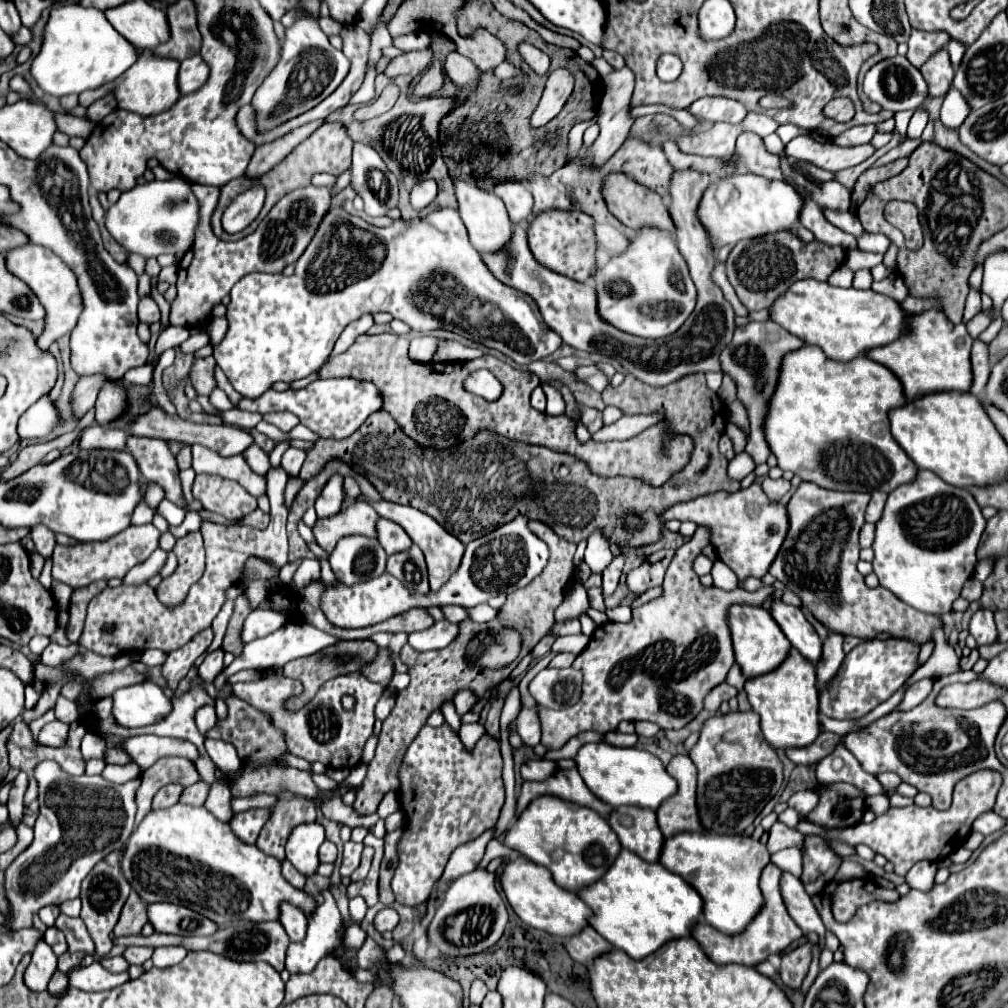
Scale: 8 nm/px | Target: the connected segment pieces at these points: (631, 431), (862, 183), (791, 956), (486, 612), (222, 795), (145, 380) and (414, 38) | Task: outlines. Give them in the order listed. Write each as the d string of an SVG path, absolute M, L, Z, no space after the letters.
M645 414L645 416L623 416L621 420L603 426L599 432L593 434L593 440L629 440L639 430L649 428L651 424L657 424L663 420L663 414Z
M899 158L899 160L893 160L893 162L883 164L883 166L879 166L879 168L873 166L873 168L865 170L865 172L857 178L857 182L855 182L855 186L853 186L853 192L851 192L851 212L855 212L855 208L859 206L859 202L863 202L863 200L867 198L869 190L871 190L875 184L885 182L887 178L895 176L897 172L901 172L905 166L907 166L907 158Z
M811 944L801 946L793 952L787 952L783 956L783 962L779 968L783 984L791 986L791 988L799 988L809 970L809 962L811 962Z
M479 604L475 608L465 608L465 610L467 610L469 618L475 622L489 622L497 614L497 610L493 610L489 604Z
M215 782L215 784L211 786L211 790L209 790L209 796L207 796L207 800L205 800L203 806L205 806L213 816L217 816L219 820L229 822L229 818L231 818L231 814L233 814L231 806L229 806L229 800L231 800L231 790L229 790L229 786L227 786L227 784L221 784L221 782Z
M145 364L145 366L139 366L135 370L127 370L127 374L123 376L123 382L147 386L151 382L151 376L153 376L153 366L151 364Z
M411 32L407 36L401 36L401 38L395 38L393 44L399 48L399 50L425 50L429 48L433 42L433 34L431 32Z

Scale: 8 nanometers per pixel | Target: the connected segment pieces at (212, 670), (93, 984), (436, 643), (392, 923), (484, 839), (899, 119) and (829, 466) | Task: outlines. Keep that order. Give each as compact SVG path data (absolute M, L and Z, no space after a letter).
M221 648L207 654L203 664L199 666L199 676L203 678L203 682L213 682L217 678L217 674L223 670L223 654L225 652Z
M93 962L89 966L73 966L69 972L69 986L85 990L85 992L99 992L99 990L111 990L123 982L129 980L129 974L111 974L107 972L99 962Z
M435 622L431 628L413 632L409 634L409 646L417 652L427 652L427 650L439 650L445 648L457 634L457 624L451 622Z
M391 906L379 910L377 916L375 916L375 928L377 928L379 932L393 930L393 928L397 926L397 922L399 922L399 914L397 914L395 908L391 908Z
M495 826L491 830L485 830L475 842L467 842L467 844L459 846L451 854L451 858L449 858L449 862L445 866L443 878L439 880L439 888L437 888L435 898L441 896L443 886L447 886L445 882L455 880L455 878L459 878L459 876L463 876L463 874L467 874L467 872L471 872L471 870L475 870L479 866L479 862L481 862L481 858L485 854L485 844L493 838L493 834L495 834Z
M900 111L894 114L895 119L895 131L901 135L902 143L907 137L908 123L913 115L914 111Z
M803 346L795 352L791 352L783 360L783 378L779 380L779 390L775 390L775 398L771 398L771 410L769 410L769 416L767 416L765 434L767 434L767 442L773 450L773 454L777 456L779 468L795 472L801 480L815 482L815 484L819 484L823 488L829 488L829 490L843 490L843 492L875 492L875 490L881 490L881 492L889 494L897 486L901 486L903 482L913 482L915 476L917 476L915 462L911 462L911 458L897 444L897 440L891 436L891 430L889 430L889 412L905 406L905 404L907 404L907 398L903 394L903 386L901 386L899 378L889 368L885 368L883 364L873 362L869 358L855 358L855 362L835 362L835 360L827 358L823 354L823 350L819 350L817 346Z

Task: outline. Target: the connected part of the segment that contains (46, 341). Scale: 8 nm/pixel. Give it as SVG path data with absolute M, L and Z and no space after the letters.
M27 244L11 250L7 254L7 266L35 292L35 296L45 308L45 328L37 340L39 346L47 350L55 340L59 340L65 334L71 334L71 330L77 326L79 314L83 312L83 296L75 272L71 272L69 266L51 250L37 244Z

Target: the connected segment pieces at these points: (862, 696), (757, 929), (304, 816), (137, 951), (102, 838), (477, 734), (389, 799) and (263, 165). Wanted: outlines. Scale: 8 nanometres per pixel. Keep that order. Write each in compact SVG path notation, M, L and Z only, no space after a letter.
M875 638L871 642L861 642L845 656L837 676L821 690L819 712L825 716L835 716L837 720L865 716L865 710L873 710L877 704L893 696L893 692L903 686L903 682L915 672L917 654L919 648L915 644L899 638Z
M767 864L763 874L761 874L761 890L765 896L765 906L763 910L753 918L753 922L745 928L745 932L737 936L727 936L719 930L713 930L713 926L699 922L693 938L701 944L703 952L717 964L743 964L743 966L757 966L759 962L767 960L771 954L781 954L791 942L799 940L803 932L799 926L795 926L793 918L787 914L783 906L783 898L779 894L779 878L781 878L781 868L775 864Z
M281 792L279 802L271 808L271 818L259 834L257 848L269 856L275 856L277 860L283 860L287 836L295 826L307 822L315 822L313 802L291 792Z
M129 946L125 952L123 952L123 958L129 962L129 964L137 964L141 966L145 960L149 960L153 954L153 950L149 946Z
M51 760L35 768L39 784L39 816L35 820L35 838L15 862L5 870L5 894L9 900L7 926L11 930L31 928L33 916L49 904L63 904L81 892L83 878L91 868L113 850L119 850L133 832L135 820L135 792L141 778L125 784L111 784L103 776L67 776Z
M463 724L459 730L459 738L467 750L473 750L473 746L483 734L485 734L485 728L479 724Z
M387 792L385 798L383 798L383 802L379 804L376 813L380 818L387 818L387 816L393 814L393 812L397 812L399 808L401 808L401 804L399 804L397 794L395 794L395 792Z
M313 120L309 124L303 124L295 130L291 130L289 134L269 142L269 144L261 144L257 146L251 162L249 162L249 168L247 168L247 176L251 178L257 178L259 174L265 174L267 170L271 170L275 164L279 164L299 142L303 142L313 130L317 130L319 126L323 124L323 120Z

